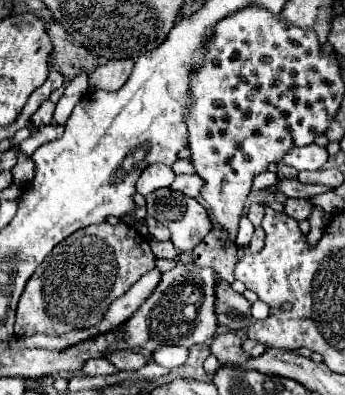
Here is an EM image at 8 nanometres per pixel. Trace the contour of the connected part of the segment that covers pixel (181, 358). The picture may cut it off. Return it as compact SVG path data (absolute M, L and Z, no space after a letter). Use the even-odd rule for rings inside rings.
M166 347L166 349L158 349L158 353L154 355L154 361L166 369L174 369L184 365L188 359L188 349L182 347Z

